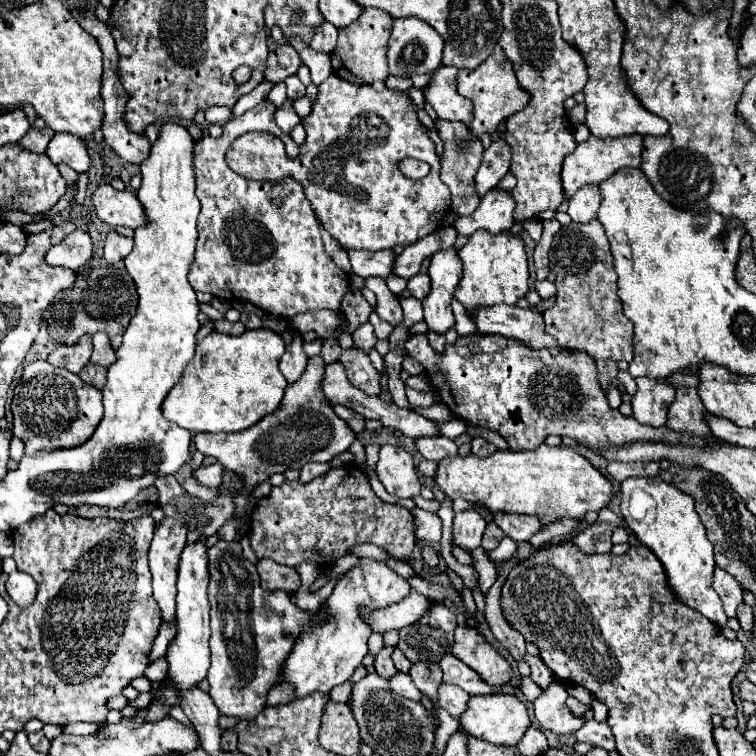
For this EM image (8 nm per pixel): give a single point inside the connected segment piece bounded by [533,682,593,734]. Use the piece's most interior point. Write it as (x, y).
(552, 713)

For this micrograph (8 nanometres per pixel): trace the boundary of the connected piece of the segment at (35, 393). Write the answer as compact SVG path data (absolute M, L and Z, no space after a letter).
M47 360L25 366L13 396L13 434L23 440L25 454L53 452L53 448L73 448L93 436L103 416L101 392L85 384L77 374L55 368Z

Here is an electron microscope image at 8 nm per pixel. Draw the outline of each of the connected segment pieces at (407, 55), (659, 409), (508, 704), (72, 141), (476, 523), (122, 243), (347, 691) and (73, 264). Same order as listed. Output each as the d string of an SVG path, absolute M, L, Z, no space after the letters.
M407 16L405 20L393 22L393 32L389 38L389 52L387 52L389 74L413 76L413 74L433 72L441 64L441 52L443 52L443 40L431 24L417 20L417 16Z
M645 376L637 382L637 394L631 400L633 416L641 424L663 426L667 422L667 408L673 402L673 386L659 384L661 380L645 380Z
M493 694L493 696L471 696L469 698L469 708L461 714L459 724L465 732L471 736L477 736L479 740L489 740L493 744L507 744L507 746L517 746L521 736L525 734L529 722L527 708L525 704L513 696L513 694Z
M61 132L55 134L53 140L49 142L49 148L45 152L55 164L67 164L75 172L87 172L91 166L91 158L87 152L87 144L83 138Z
M463 510L455 514L453 538L455 544L467 552L481 546L481 536L485 530L485 518L477 510Z
M111 230L107 234L107 240L105 240L105 260L107 260L107 264L121 262L131 250L133 250L133 238L117 234L115 230Z
M341 684L341 686L333 688L333 692L329 692L329 698L333 702L347 702L349 696L351 696L351 684Z
M75 230L73 234L69 234L61 244L53 246L45 260L51 266L63 266L63 268L71 268L71 270L79 270L81 266L85 266L85 262L93 256L93 242L91 236L87 232Z

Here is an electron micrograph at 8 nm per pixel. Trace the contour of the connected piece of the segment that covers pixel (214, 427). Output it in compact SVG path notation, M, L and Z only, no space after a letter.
M257 328L245 330L241 336L227 336L227 334L209 334L203 342L197 344L193 360L185 366L181 380L173 386L169 396L163 402L163 414L167 420L195 432L239 432L243 428L251 428L263 416L273 414L281 404L283 392L287 388L287 380L279 370L279 360L285 352L285 340L281 334Z

